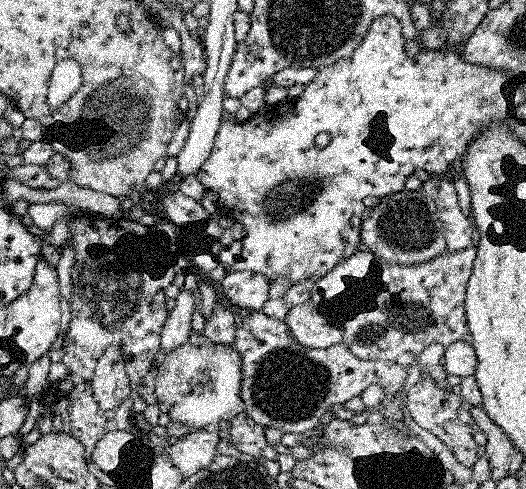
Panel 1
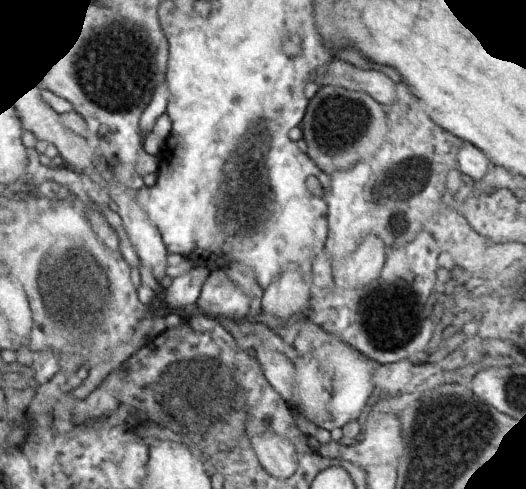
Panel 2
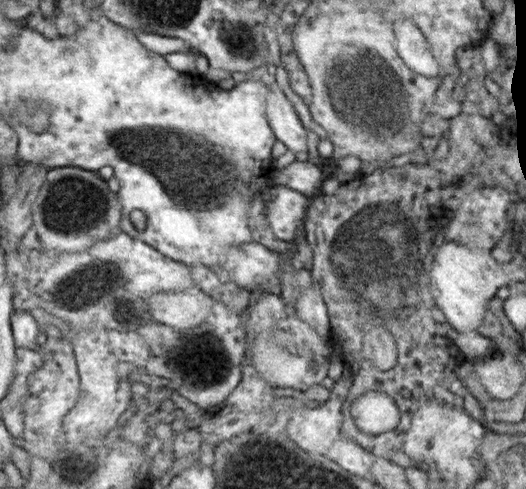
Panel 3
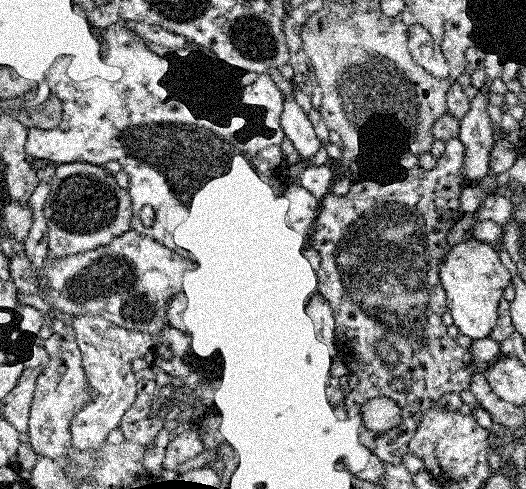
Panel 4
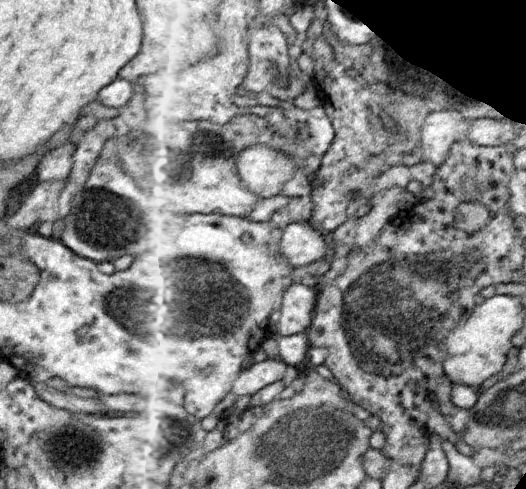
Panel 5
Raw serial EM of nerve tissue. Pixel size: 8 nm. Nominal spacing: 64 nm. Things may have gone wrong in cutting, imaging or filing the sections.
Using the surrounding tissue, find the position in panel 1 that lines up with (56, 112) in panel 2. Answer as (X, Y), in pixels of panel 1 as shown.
(236, 0)

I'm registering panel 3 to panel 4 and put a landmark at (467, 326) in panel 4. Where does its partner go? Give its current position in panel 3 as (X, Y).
(462, 324)

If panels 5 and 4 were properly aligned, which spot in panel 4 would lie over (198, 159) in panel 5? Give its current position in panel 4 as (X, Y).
(140, 293)

